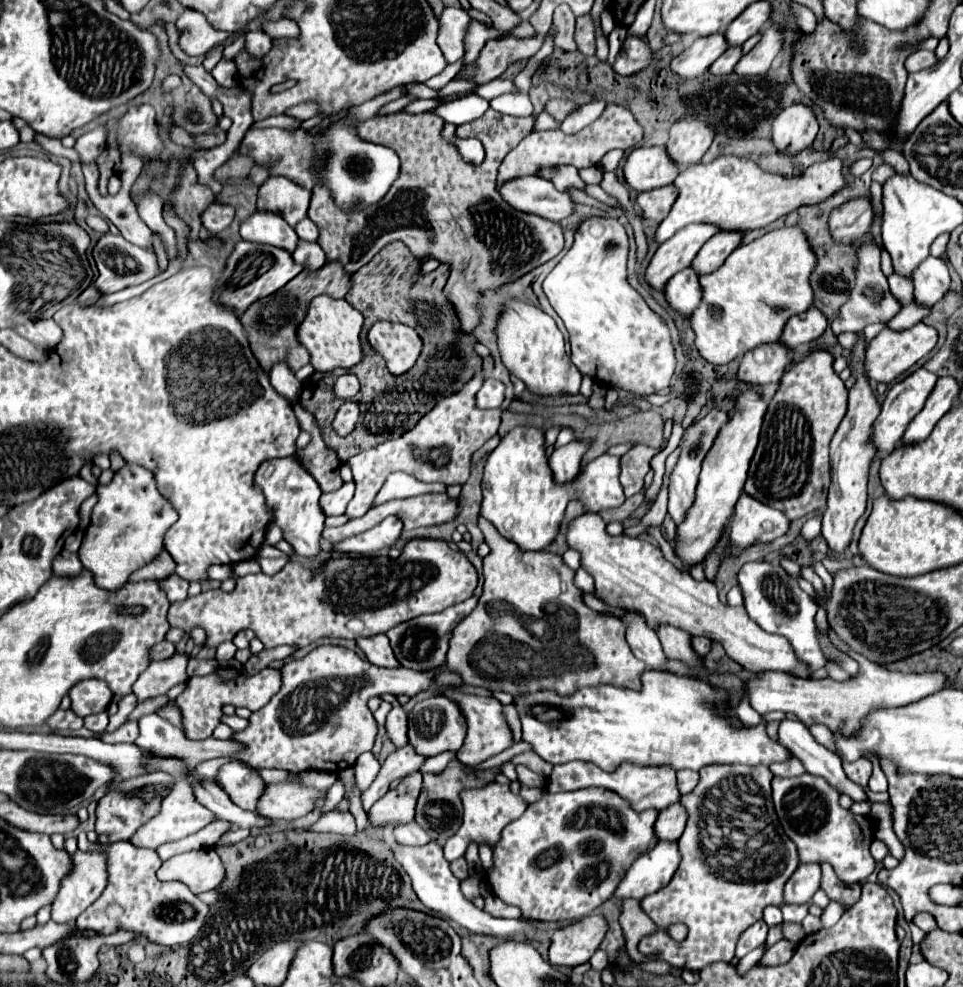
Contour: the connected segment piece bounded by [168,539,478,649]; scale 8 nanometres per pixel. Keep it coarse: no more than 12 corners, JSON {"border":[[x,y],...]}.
{"border":[[444,541],[336,553],[172,603],[206,647],[386,633],[470,599]]}

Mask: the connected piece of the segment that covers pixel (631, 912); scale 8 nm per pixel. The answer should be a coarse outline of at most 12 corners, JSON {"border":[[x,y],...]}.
{"border":[[622,899],[620,925],[628,955],[638,963],[655,960],[640,955],[636,945],[654,933],[654,921],[640,901]]}

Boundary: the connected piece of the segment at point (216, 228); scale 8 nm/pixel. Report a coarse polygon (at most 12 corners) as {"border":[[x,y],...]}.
{"border":[[210,203],[200,221],[208,233],[220,233],[234,219],[234,207]]}

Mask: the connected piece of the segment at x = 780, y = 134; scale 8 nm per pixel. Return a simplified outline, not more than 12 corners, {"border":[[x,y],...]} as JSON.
{"border":[[786,107],[772,125],[772,143],[794,155],[818,133],[814,111]]}

